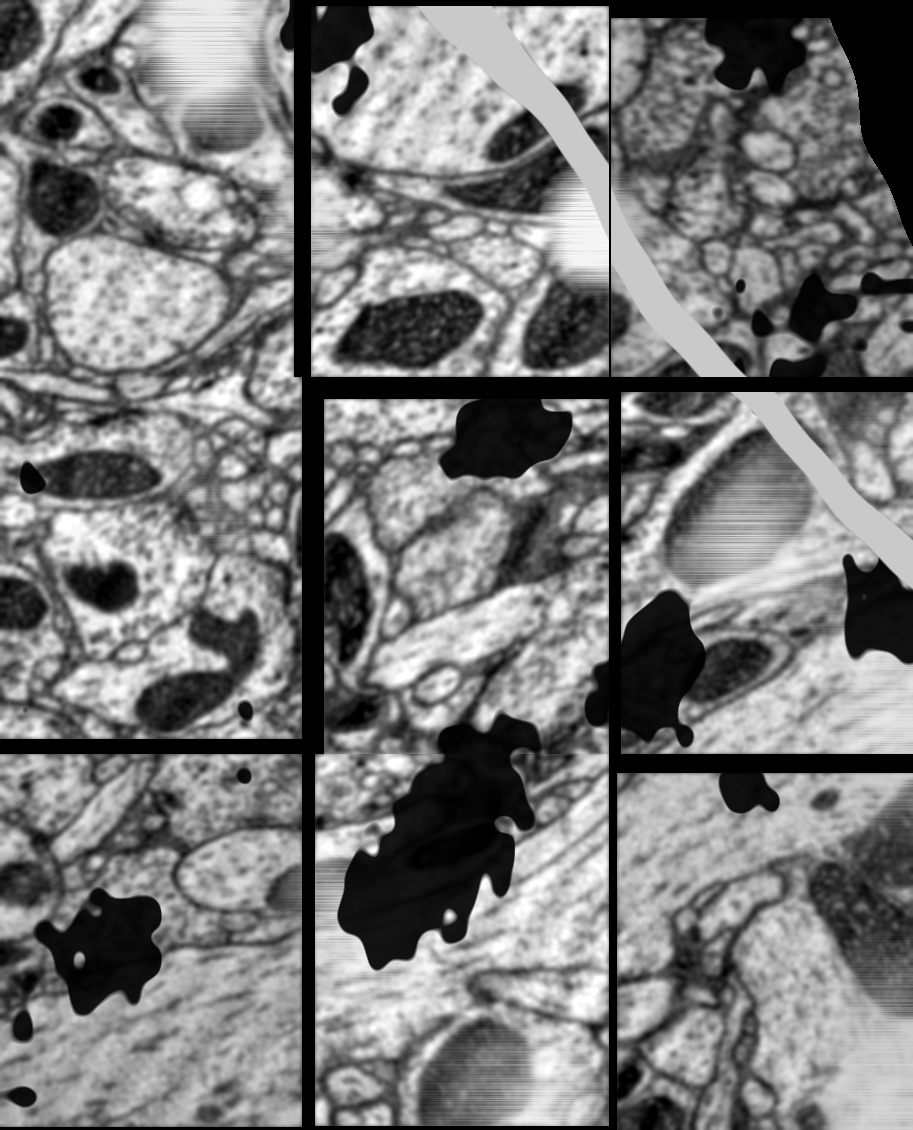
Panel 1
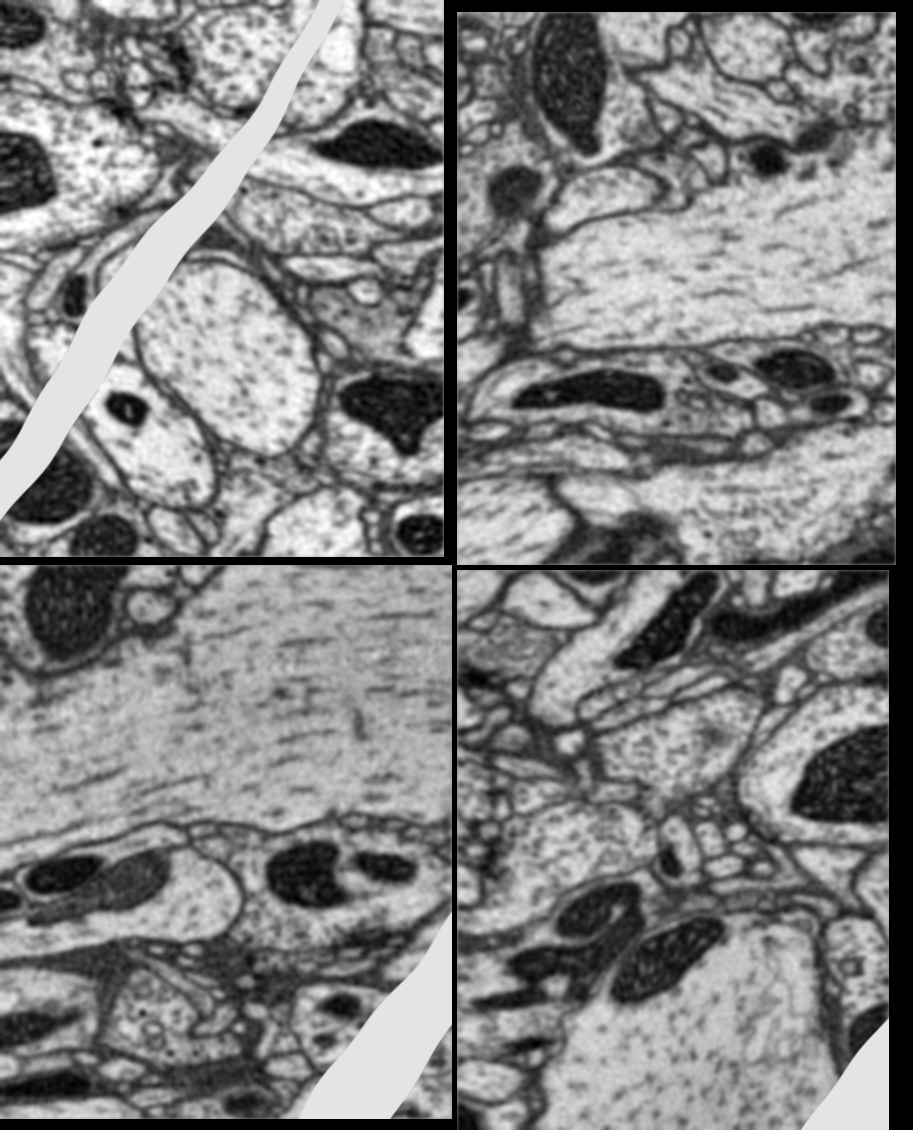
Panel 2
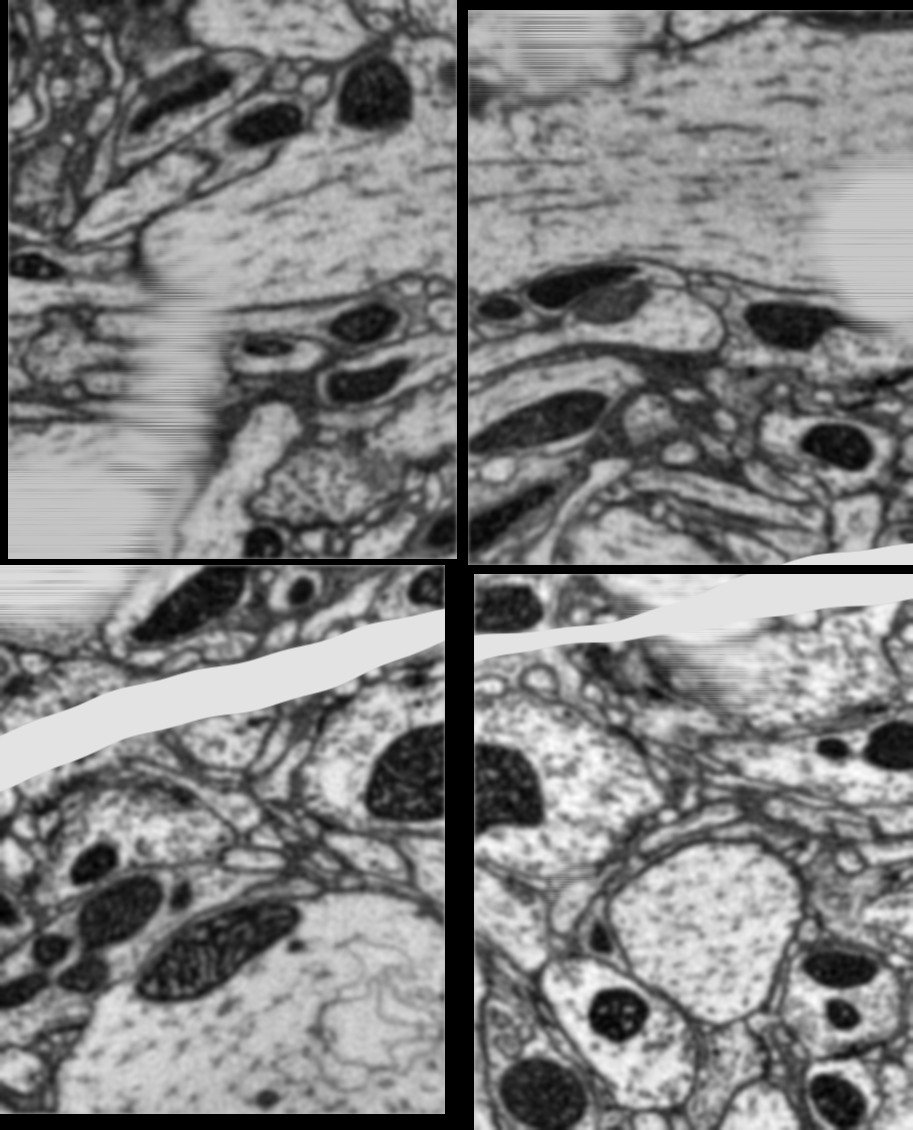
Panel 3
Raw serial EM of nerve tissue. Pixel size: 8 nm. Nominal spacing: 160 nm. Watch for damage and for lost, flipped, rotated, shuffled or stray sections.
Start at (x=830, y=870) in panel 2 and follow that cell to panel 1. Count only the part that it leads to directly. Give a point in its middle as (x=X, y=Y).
(x=332, y=284)

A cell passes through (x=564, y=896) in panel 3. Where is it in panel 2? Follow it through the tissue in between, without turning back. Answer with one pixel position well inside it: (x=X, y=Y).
(x=42, y=295)

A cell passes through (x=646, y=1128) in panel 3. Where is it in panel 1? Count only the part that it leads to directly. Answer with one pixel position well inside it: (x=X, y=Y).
(x=62, y=120)

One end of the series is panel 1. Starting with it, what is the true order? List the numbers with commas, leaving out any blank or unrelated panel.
1, 2, 3

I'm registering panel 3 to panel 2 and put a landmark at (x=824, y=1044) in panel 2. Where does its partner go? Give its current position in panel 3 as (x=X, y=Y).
(x=439, y=1056)

